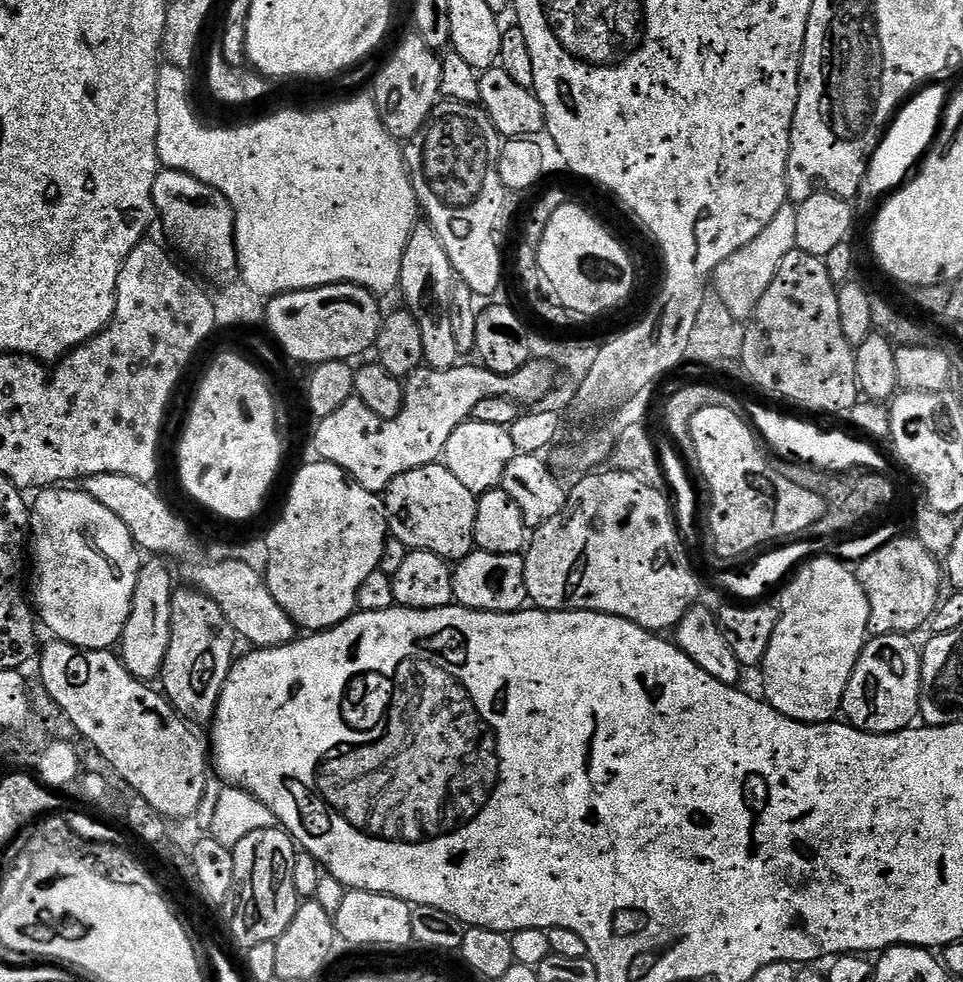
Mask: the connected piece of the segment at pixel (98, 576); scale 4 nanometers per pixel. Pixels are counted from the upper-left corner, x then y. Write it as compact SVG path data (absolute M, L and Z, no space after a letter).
M54 486L50 489L43 489L37 496L39 496L36 500L33 499L29 509L29 535L30 535L30 590L32 593L32 600L41 620L41 623L44 625L46 624L47 628L52 632L50 633L55 639L60 639L65 644L74 645L75 648L82 648L82 649L102 649L107 651L112 647L115 647L120 641L122 634L125 630L125 624L129 619L129 613L131 611L131 604L133 602L133 596L137 584L137 577L139 576L140 565L142 563L142 556L139 552L139 549L136 547L136 544L133 541L133 536L130 534L130 530L127 530L126 526L123 525L121 521L110 510L107 510L106 506L102 506L100 502L95 502L94 498L90 498L87 492L83 490L70 490L71 488L65 488L62 486Z

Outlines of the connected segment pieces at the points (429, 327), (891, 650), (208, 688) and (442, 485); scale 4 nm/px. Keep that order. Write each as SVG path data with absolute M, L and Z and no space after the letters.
M427 222L417 223L416 229L410 234L410 242L406 242L406 254L402 254L402 274L398 285L399 295L404 295L403 307L414 314L418 327L422 329L422 350L424 364L430 368L446 370L457 367L461 354L458 345L454 342L453 319L451 318L452 288L458 283L458 277L452 271L452 263L438 238L432 225Z
M907 635L872 636L846 686L842 716L863 732L881 736L909 727L920 714L920 657Z
M177 587L172 593L169 652L158 680L164 683L163 695L185 720L193 725L207 725L216 714L216 703L220 701L226 678L237 659L238 637L214 598L198 588L183 587Z
M442 462L398 474L382 493L388 531L413 552L438 554L449 562L465 560L476 548L477 497Z

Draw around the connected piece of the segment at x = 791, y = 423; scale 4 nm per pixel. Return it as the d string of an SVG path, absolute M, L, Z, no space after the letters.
M756 404L752 408L751 423L769 449L773 448L780 458L787 458L801 464L811 464L814 468L825 470L863 470L866 472L887 473L888 464L884 456L867 439L855 440L844 432L823 432L816 424L807 424L804 420L795 420L792 416L783 416L772 408L763 408Z

